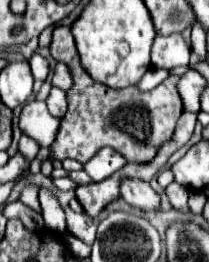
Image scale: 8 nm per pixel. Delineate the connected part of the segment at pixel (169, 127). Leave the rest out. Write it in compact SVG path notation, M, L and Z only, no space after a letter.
M58 25L54 29L50 55L56 61L66 63L74 79L74 85L66 91L68 115L60 121L56 141L50 147L52 161L64 161L64 159L88 161L102 147L112 147L132 163L134 161L146 163L156 155L160 145L172 137L176 121L182 115L182 103L176 89L178 75L168 77L152 91L140 91L136 85L124 89L110 89L102 83L96 83L82 69L70 27L64 25Z

